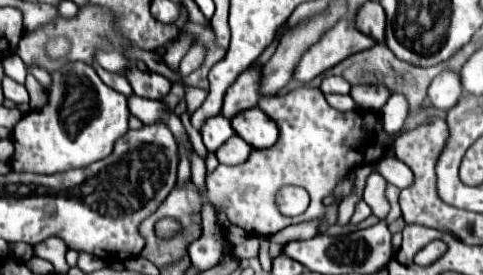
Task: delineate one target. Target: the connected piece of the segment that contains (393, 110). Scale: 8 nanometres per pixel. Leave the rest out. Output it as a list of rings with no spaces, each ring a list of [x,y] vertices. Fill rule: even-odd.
[[[393,94],[385,108],[381,108],[381,116],[383,116],[383,122],[385,122],[385,132],[387,134],[395,134],[401,130],[405,118],[407,118],[407,112],[409,112],[409,102],[403,94]]]

